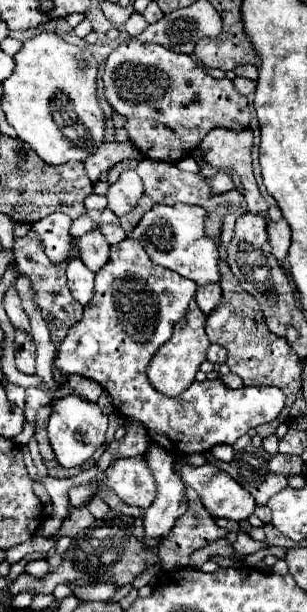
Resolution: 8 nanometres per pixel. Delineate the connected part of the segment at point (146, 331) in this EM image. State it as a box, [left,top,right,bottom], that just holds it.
[55,239,285,455]

